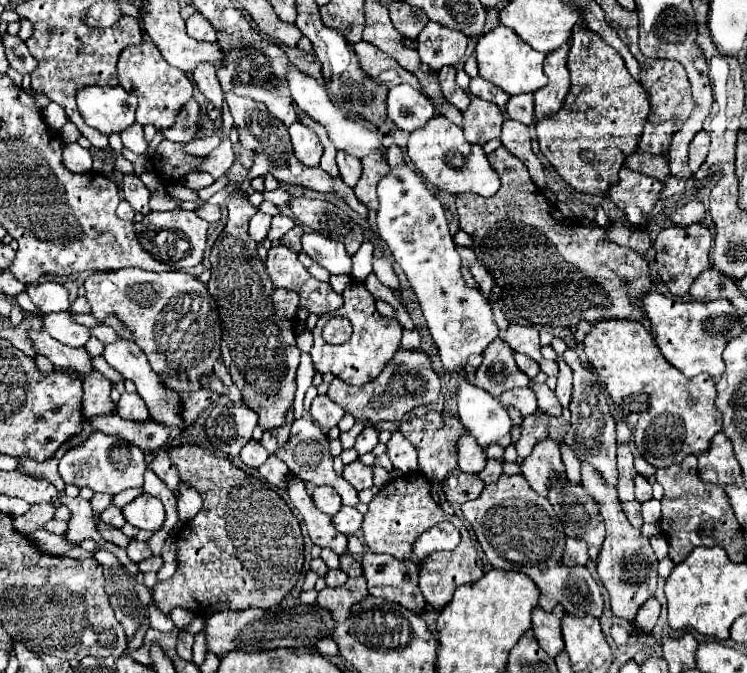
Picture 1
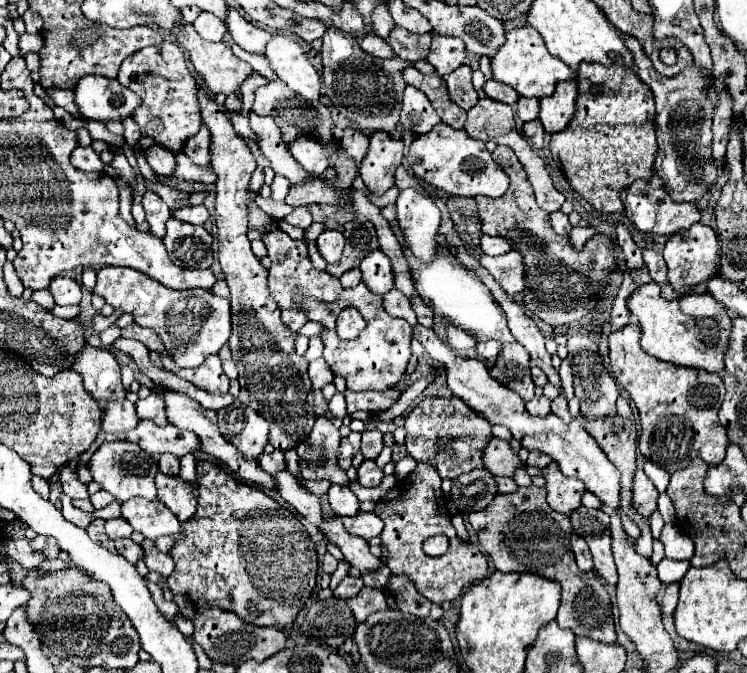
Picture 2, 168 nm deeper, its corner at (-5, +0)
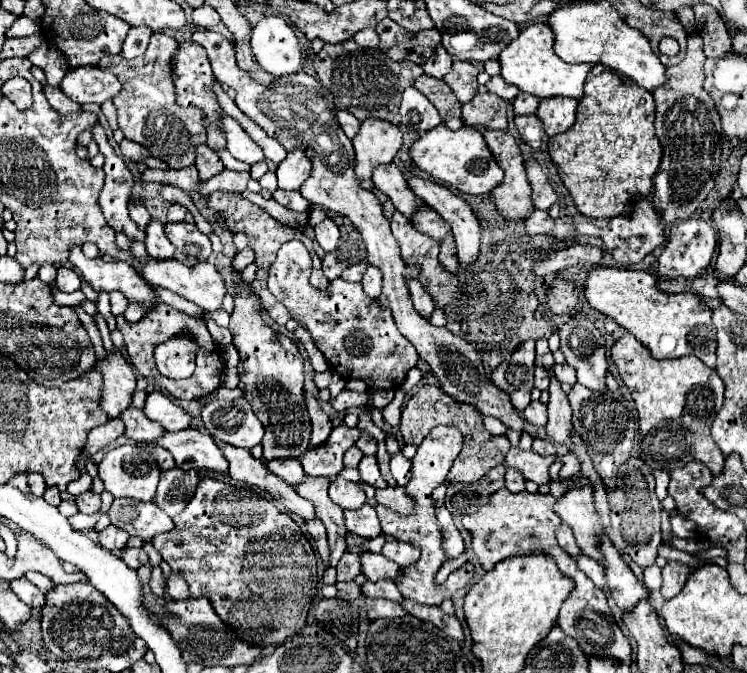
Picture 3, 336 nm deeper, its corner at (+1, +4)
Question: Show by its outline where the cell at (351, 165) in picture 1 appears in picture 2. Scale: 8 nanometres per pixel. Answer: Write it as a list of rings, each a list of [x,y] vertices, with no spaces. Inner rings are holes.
[[[347,128],[347,130],[343,130],[341,146],[343,146],[343,150],[347,152],[347,156],[353,158],[353,162],[355,162],[357,168],[359,168],[361,162],[363,162],[363,158],[365,158],[365,154],[367,154],[369,138],[363,136],[357,128]]]

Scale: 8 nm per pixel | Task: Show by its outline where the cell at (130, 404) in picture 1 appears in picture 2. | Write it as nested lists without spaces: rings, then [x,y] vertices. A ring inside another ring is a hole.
[[[149,394],[145,400],[137,400],[135,406],[137,406],[139,418],[149,418],[149,420],[155,420],[157,424],[167,424],[163,400],[159,400],[159,396]]]

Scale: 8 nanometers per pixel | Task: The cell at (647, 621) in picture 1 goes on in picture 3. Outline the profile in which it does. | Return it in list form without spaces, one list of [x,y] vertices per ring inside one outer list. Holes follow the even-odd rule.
[[[667,562],[663,566],[663,588],[661,588],[663,598],[671,600],[673,596],[677,596],[681,588],[685,586],[689,574],[691,574],[689,566],[679,564],[679,562]]]

